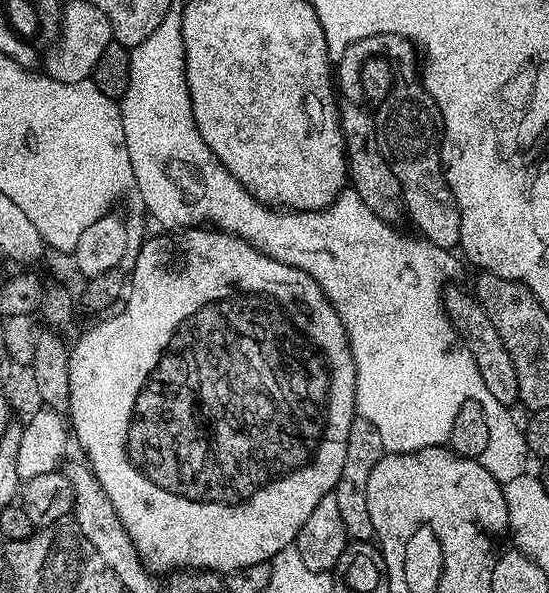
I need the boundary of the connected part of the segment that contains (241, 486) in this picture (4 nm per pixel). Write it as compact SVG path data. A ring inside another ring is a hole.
M187 227L182 231L163 231L160 237L151 237L139 249L139 254L135 257L135 266L129 271L129 292L126 294L127 306L120 311L116 317L111 317L108 321L103 321L100 325L92 327L88 333L83 333L79 337L79 342L70 346L70 357L68 359L69 369L69 425L73 430L73 437L79 440L79 445L83 448L86 464L91 466L95 472L97 483L105 487L105 495L109 495L109 503L113 503L117 516L121 518L121 523L125 523L125 531L129 531L129 539L139 552L139 558L143 564L156 575L166 575L178 569L206 569L214 571L220 575L232 573L234 569L256 565L262 561L270 562L282 549L289 549L294 546L295 537L305 527L305 519L313 515L313 507L325 499L325 495L335 492L337 479L341 479L341 467L345 467L345 451L347 450L347 440L351 425L355 422L355 384L357 383L357 371L353 361L353 351L349 347L349 339L337 311L329 303L329 299L321 291L321 287L305 271L293 267L289 263L281 263L261 251L257 251L248 241L235 237L231 233L224 233L221 229L214 227Z

